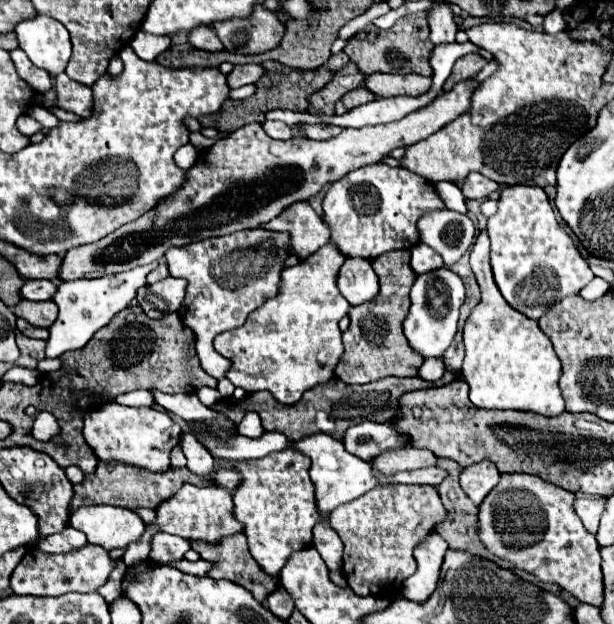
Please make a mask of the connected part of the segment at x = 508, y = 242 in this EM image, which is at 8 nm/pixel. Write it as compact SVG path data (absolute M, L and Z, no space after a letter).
M513 185L503 189L499 197L499 211L497 215L489 217L487 231L491 237L491 267L495 283L503 299L529 319L539 319L555 301L561 301L567 295L577 295L593 279L593 271L577 251L567 231L557 223L549 197L541 187Z

